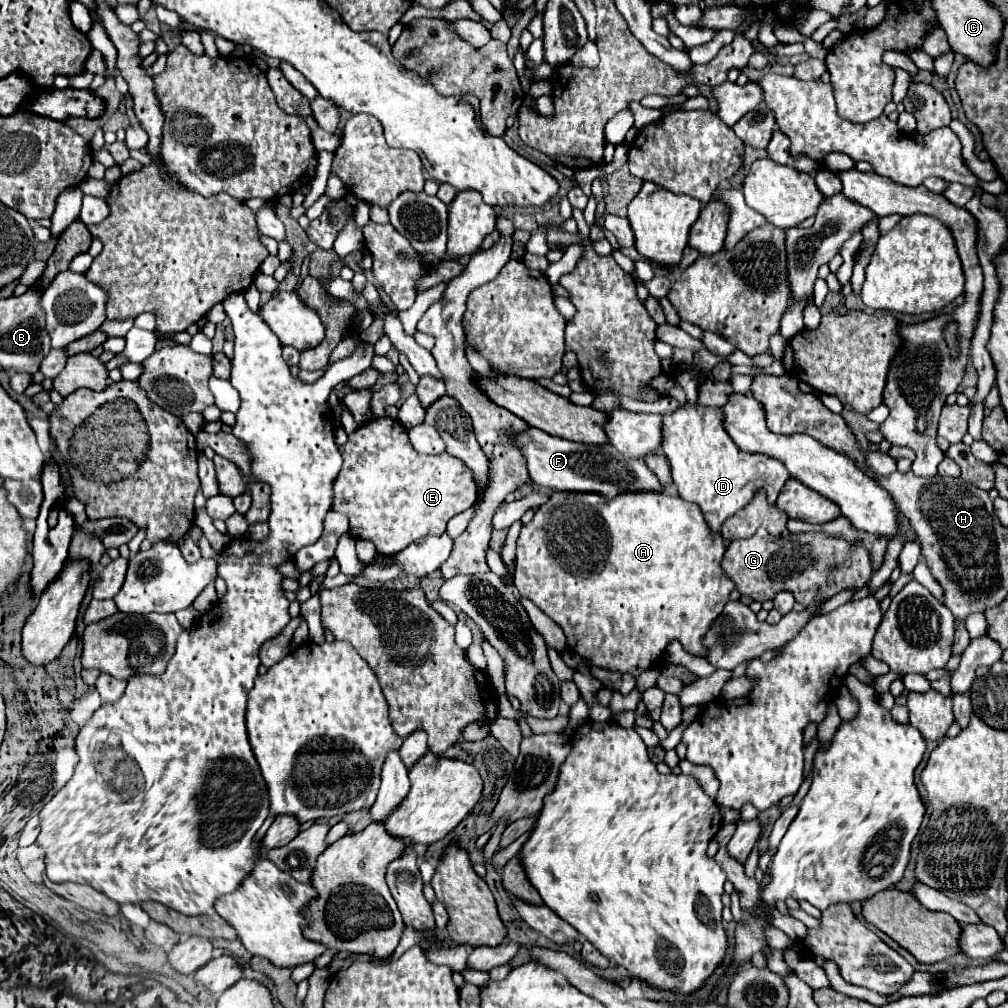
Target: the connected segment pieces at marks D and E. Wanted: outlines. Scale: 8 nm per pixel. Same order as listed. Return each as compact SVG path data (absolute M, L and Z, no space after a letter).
M684 406L662 418L662 424L666 424L666 444L662 444L662 450L670 462L678 494L700 506L704 520L714 534L720 532L730 516L752 502L760 490L766 492L770 504L776 502L778 492L790 474L786 474L786 468L770 456L740 450L730 436L726 436L720 408Z
M374 418L364 422L356 432L348 436L348 442L340 446L344 464L332 484L334 502L332 510L342 512L350 520L350 536L358 540L370 540L376 544L376 552L382 556L392 556L394 552L406 548L408 544L426 538L442 536L446 522L458 512L470 508L478 496L478 484L474 474L466 464L446 452L436 456L424 456L410 448L406 428L392 418Z

